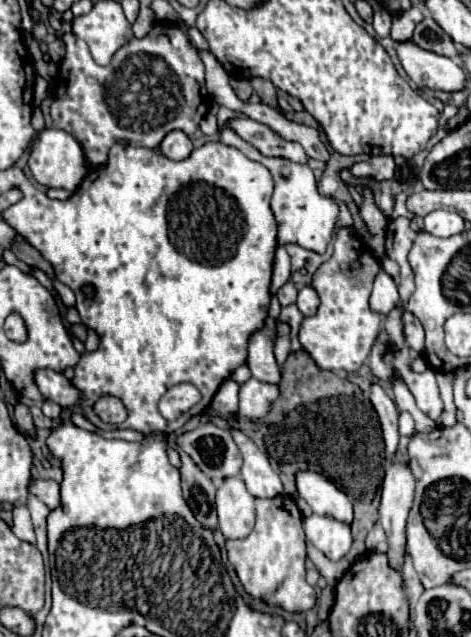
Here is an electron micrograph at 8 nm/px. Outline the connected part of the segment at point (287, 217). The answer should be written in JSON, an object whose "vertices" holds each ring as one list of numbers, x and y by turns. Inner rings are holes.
{"vertices":[[223,128,221,130,221,144,241,150,245,156,249,156,255,162,261,162,273,174,275,190,273,190,273,196,271,196,271,210,273,210,273,216,275,216,277,226,279,226,277,244,279,246,299,244,299,246,303,246,307,250,323,254,327,244,329,244,329,240,331,240,331,236,333,236,333,228,337,224,339,208,337,208,333,198,325,198,325,196,321,196,317,192,317,182,315,182,313,170,309,166,295,164,291,160,275,160,275,158,263,156,249,142,241,140,231,128]]}

